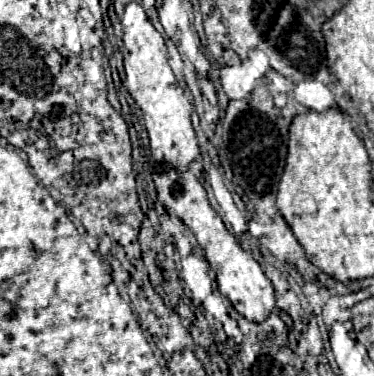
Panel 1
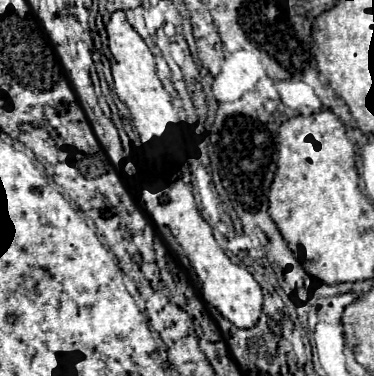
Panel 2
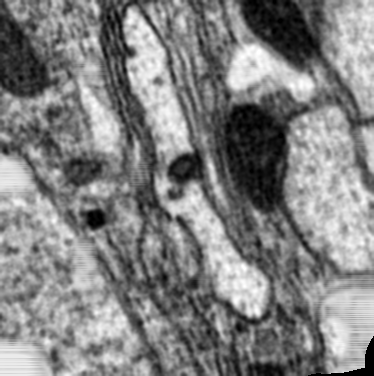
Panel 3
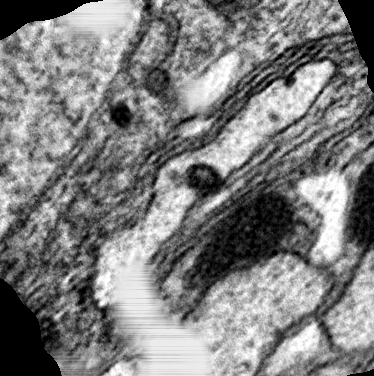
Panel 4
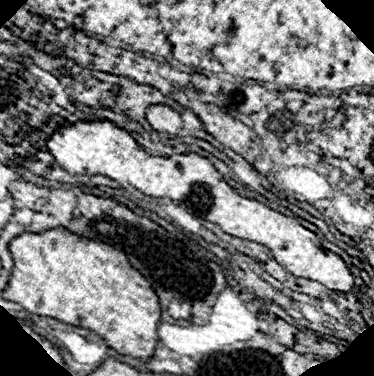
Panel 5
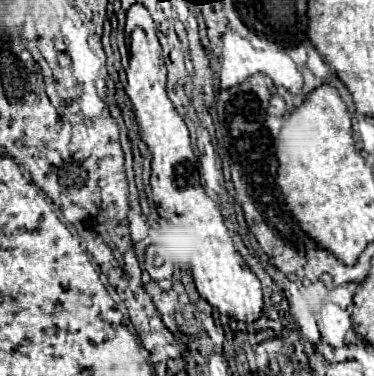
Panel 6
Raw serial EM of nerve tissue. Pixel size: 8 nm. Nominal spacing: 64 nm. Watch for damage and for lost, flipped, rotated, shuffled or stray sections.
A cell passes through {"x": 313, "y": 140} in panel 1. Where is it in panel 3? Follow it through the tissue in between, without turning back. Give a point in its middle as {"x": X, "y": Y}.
{"x": 325, "y": 193}

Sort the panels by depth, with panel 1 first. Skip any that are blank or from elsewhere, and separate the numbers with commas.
1, 2, 3, 4, 5, 6

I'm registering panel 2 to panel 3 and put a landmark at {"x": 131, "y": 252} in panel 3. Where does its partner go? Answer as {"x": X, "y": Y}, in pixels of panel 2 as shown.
{"x": 143, "y": 245}

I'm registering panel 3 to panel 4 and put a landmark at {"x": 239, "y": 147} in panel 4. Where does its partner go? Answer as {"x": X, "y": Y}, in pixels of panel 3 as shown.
{"x": 171, "y": 124}

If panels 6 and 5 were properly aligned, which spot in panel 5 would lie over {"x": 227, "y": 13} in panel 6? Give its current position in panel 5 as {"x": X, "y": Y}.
{"x": 276, "y": 344}

